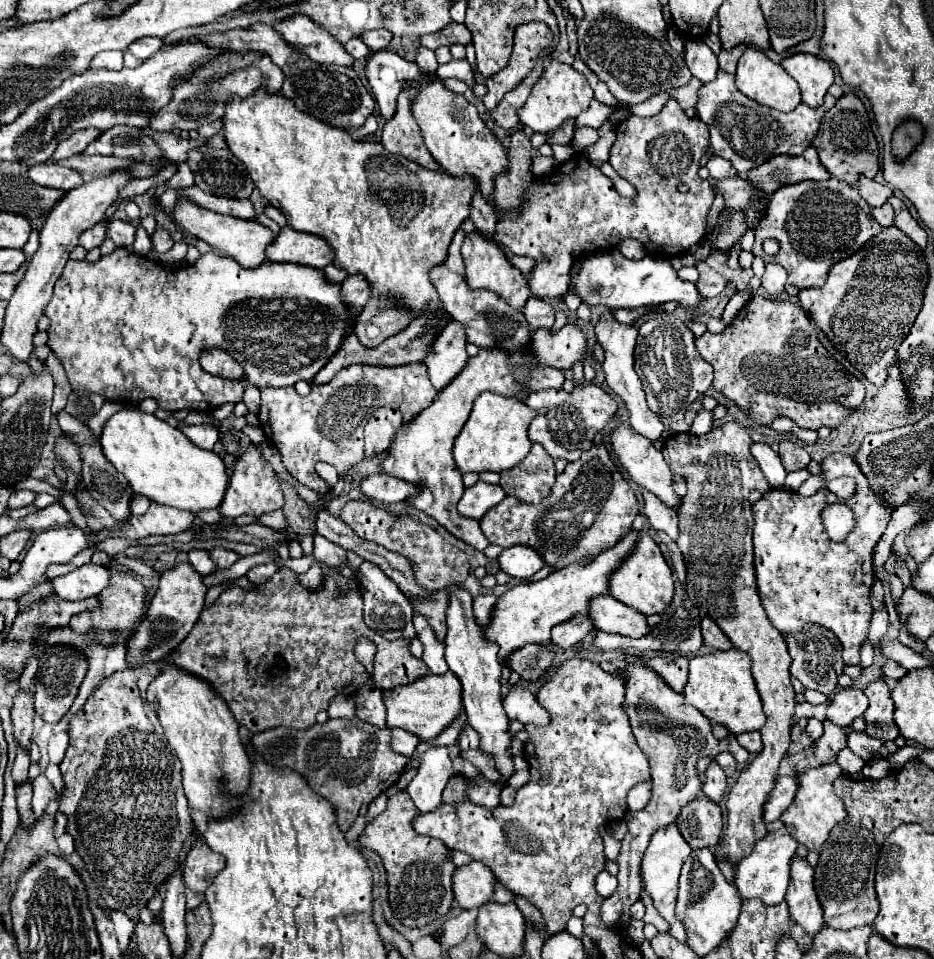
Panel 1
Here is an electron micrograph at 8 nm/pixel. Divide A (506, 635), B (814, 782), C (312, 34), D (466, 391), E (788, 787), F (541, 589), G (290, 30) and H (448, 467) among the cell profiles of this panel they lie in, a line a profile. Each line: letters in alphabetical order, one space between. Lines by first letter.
A F
B
C G
D H
E

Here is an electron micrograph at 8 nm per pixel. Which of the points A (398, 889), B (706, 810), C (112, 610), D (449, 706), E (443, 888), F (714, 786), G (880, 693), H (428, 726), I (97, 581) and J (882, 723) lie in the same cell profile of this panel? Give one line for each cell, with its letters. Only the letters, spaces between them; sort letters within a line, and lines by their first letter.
A E
B
C
D H
F
G J
I

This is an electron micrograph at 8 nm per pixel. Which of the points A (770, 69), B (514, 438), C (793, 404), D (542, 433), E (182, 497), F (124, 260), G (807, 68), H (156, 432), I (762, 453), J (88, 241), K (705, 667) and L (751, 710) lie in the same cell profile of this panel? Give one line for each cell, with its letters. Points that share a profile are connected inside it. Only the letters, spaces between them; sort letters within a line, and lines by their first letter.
A
B
C
D
E H
F
G
I
J
K L

